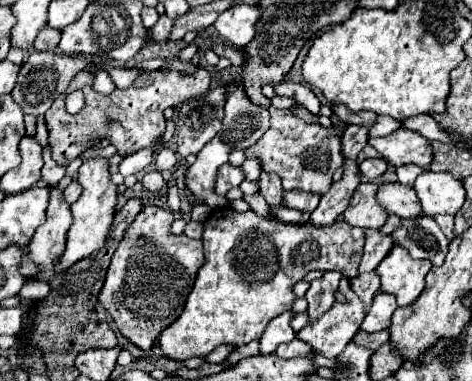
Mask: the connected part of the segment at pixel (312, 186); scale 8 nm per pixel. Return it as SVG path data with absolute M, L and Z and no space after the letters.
M269 109L271 129L247 149L247 157L259 157L261 167L267 173L277 173L283 181L283 189L301 189L307 193L325 193L331 185L335 169L343 165L341 155L341 137L335 127L321 127L317 123L307 123L287 109Z

